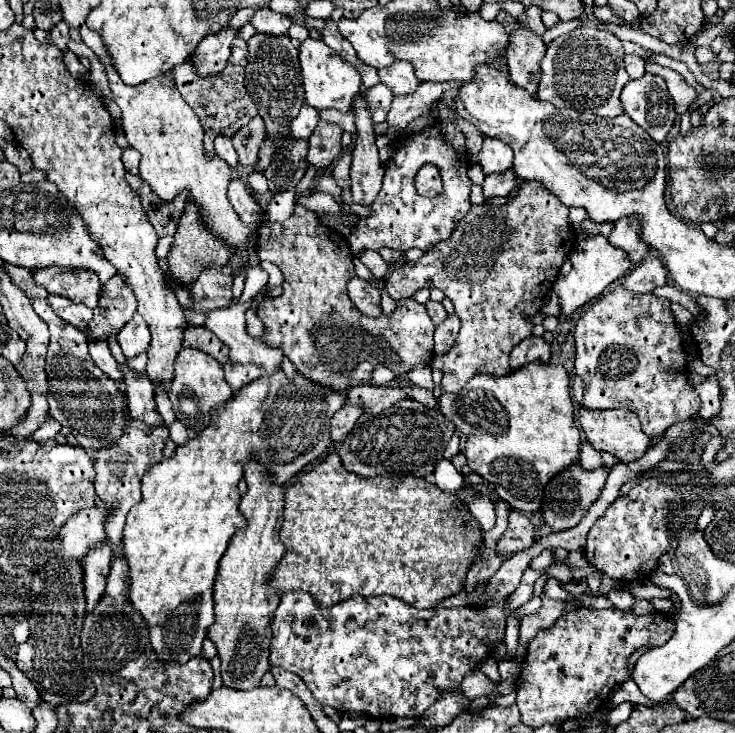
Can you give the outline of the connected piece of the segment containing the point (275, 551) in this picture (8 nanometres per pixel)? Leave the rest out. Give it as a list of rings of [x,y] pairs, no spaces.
[[[248,460],[244,480],[248,484],[248,492],[240,500],[240,512],[246,516],[246,526],[232,536],[218,564],[214,582],[216,620],[208,630],[208,638],[214,642],[222,662],[222,684],[234,690],[256,688],[262,676],[270,670],[270,622],[280,598],[278,592],[270,588],[268,578],[280,562],[280,556],[286,552],[278,538],[284,510],[284,486],[278,484],[258,460]]]

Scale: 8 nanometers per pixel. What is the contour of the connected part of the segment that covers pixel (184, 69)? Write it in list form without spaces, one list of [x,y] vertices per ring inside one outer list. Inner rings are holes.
[[[184,62],[184,64],[178,64],[176,68],[172,68],[172,74],[174,74],[178,92],[200,118],[200,124],[206,132],[204,150],[208,152],[208,156],[214,156],[214,138],[216,136],[220,136],[220,134],[234,136],[240,128],[244,128],[258,114],[254,100],[250,98],[250,94],[244,88],[244,68],[242,66],[226,66],[214,78],[198,78],[194,74],[192,64]]]

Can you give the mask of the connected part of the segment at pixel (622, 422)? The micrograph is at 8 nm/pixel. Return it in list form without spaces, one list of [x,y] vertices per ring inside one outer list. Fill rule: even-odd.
[[[580,408],[580,426],[586,434],[586,440],[598,450],[608,452],[620,458],[622,462],[634,462],[642,458],[650,448],[650,438],[640,430],[640,420],[636,412],[630,408],[618,408],[618,410],[588,410]]]

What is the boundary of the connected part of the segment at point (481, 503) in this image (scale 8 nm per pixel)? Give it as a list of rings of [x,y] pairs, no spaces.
[[[482,490],[478,494],[468,494],[466,496],[466,506],[472,512],[472,516],[478,520],[482,530],[494,528],[494,522],[496,522],[494,502],[488,498],[488,494],[484,494]]]

